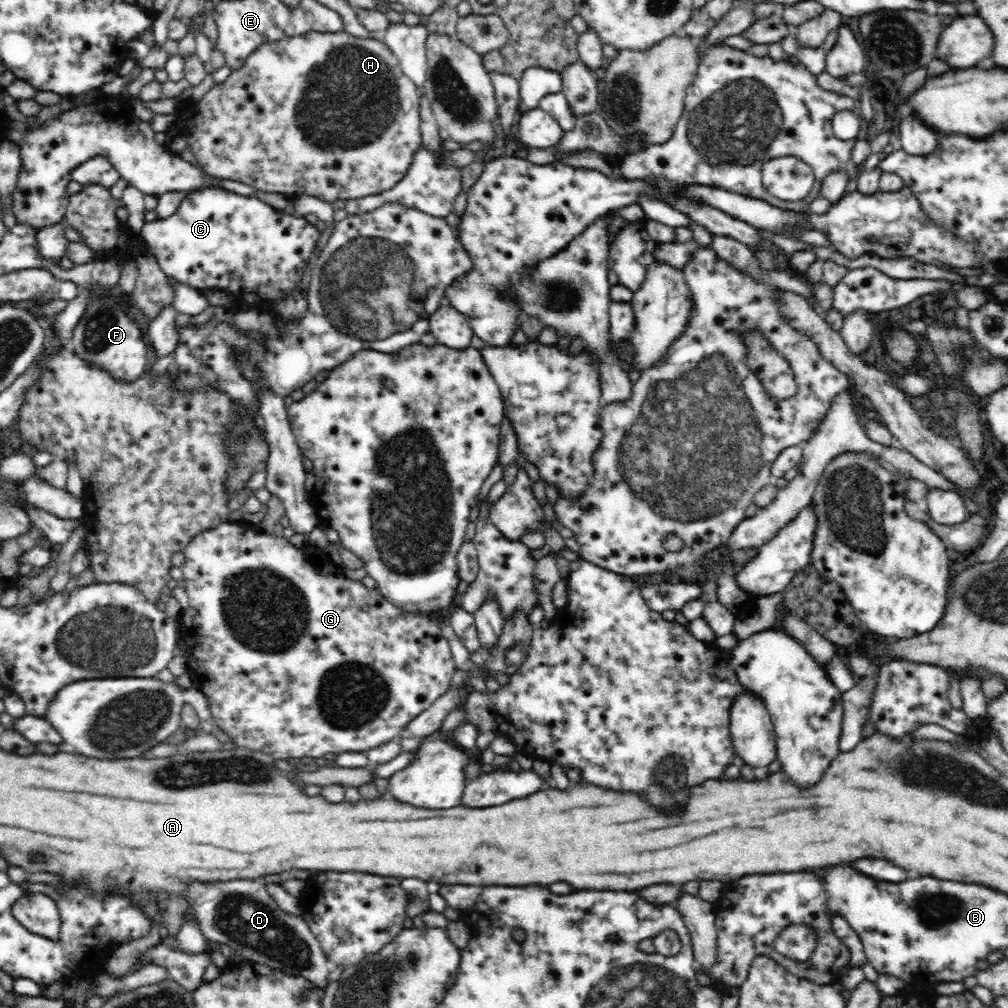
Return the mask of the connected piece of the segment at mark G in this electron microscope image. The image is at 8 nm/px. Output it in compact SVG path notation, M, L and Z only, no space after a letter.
M226 522L215 526L213 529L205 530L200 534L194 536L192 540L186 545L183 550L184 553L184 564L182 564L182 573L184 573L184 590L188 593L189 606L186 611L183 611L179 616L180 623L180 634L181 640L186 645L186 658L187 658L187 668L190 668L194 680L198 680L199 685L197 685L198 691L204 693L206 699L208 699L209 709L211 711L211 718L216 722L216 726L221 728L226 736L227 744L231 746L236 746L240 748L245 748L248 750L260 751L269 754L276 759L287 758L320 758L324 754L340 754L341 752L366 752L367 750L376 748L381 744L387 743L394 739L400 738L403 734L403 730L406 725L413 719L416 718L421 712L424 712L427 708L430 708L438 698L441 698L450 688L454 672L458 669L456 663L454 662L450 645L446 638L443 637L441 627L439 626L436 617L428 616L426 614L409 614L405 610L394 606L391 602L388 602L376 588L374 590L369 590L360 582L360 580L350 580L350 578L342 575L336 574L336 564L332 562L330 556L326 552L318 547L311 544L306 544L303 547L295 547L288 541L288 538L279 535L272 534L268 535L264 532L257 533L254 530L243 529L242 523L237 522Z

